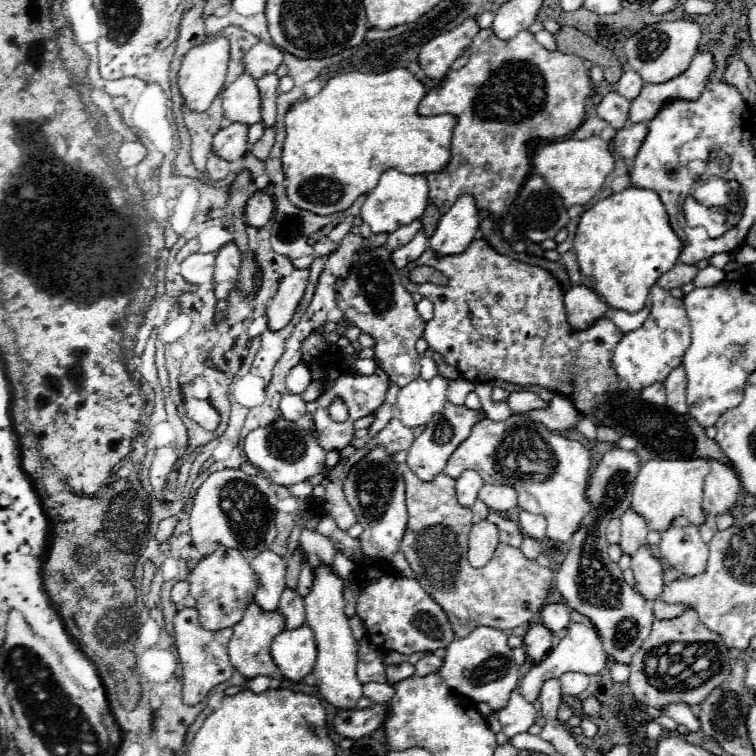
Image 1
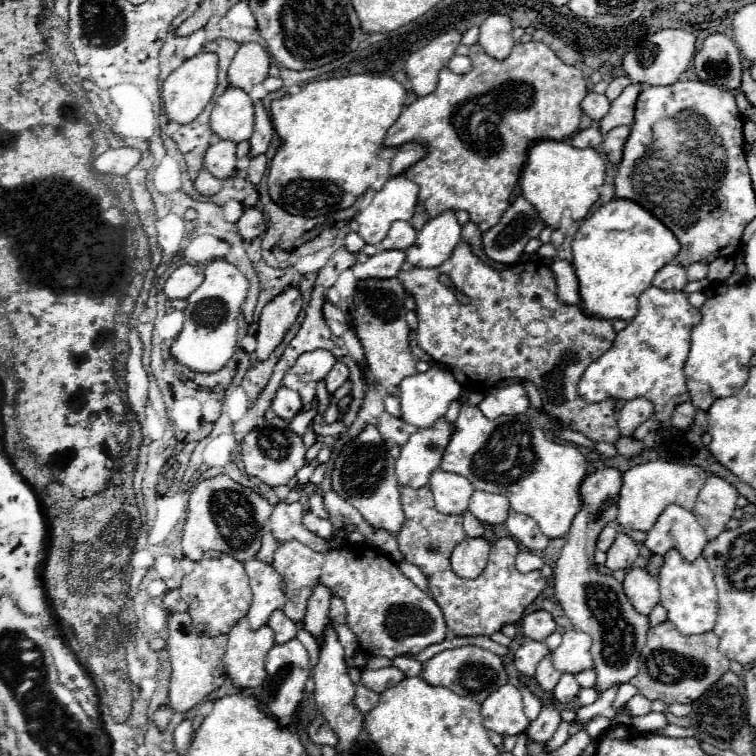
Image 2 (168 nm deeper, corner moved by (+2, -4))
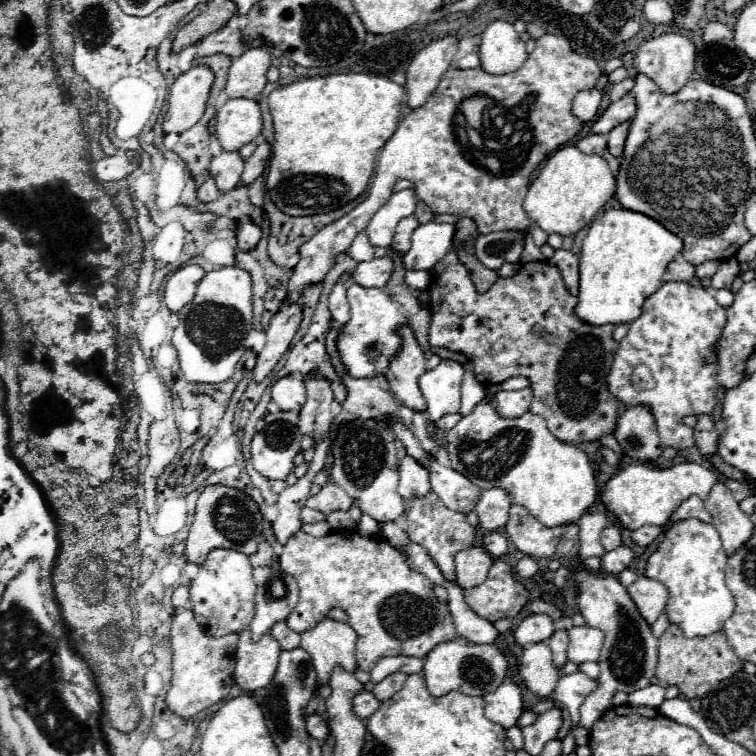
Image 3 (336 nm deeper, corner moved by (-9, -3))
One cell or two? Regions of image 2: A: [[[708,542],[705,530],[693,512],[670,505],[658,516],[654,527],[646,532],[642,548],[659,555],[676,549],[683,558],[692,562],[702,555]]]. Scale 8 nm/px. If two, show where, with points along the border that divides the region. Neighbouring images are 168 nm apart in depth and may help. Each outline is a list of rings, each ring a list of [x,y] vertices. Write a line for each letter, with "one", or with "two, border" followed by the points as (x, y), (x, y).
A: one

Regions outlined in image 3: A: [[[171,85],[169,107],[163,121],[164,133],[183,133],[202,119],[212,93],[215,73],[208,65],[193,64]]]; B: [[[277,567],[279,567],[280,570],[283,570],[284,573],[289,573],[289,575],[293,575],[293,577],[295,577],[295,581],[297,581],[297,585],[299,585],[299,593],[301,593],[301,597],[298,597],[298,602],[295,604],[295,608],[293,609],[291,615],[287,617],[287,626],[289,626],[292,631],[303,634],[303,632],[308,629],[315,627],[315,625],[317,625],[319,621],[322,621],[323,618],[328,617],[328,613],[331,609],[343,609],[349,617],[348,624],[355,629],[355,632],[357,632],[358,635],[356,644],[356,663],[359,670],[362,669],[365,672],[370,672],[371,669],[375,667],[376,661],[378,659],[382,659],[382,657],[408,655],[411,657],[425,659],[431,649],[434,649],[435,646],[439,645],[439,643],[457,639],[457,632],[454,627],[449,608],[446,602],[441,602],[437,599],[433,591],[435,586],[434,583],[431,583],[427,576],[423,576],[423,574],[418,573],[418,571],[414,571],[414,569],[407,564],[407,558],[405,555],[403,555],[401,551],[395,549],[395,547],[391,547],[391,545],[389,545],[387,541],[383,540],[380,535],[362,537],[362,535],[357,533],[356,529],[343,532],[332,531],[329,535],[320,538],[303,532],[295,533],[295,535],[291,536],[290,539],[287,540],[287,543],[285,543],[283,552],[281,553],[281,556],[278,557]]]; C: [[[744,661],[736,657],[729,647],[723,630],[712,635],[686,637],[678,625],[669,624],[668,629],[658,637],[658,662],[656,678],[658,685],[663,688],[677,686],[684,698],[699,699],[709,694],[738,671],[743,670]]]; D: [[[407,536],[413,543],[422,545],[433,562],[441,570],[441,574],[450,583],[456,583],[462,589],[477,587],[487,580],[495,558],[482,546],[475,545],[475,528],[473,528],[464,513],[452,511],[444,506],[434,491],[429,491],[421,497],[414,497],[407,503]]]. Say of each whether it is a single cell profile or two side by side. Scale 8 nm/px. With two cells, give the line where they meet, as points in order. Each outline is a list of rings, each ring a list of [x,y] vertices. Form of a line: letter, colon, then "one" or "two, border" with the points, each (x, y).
A: one
B: one
C: one
D: two, border (474, 545), (463, 548), (454, 557), (456, 582)

